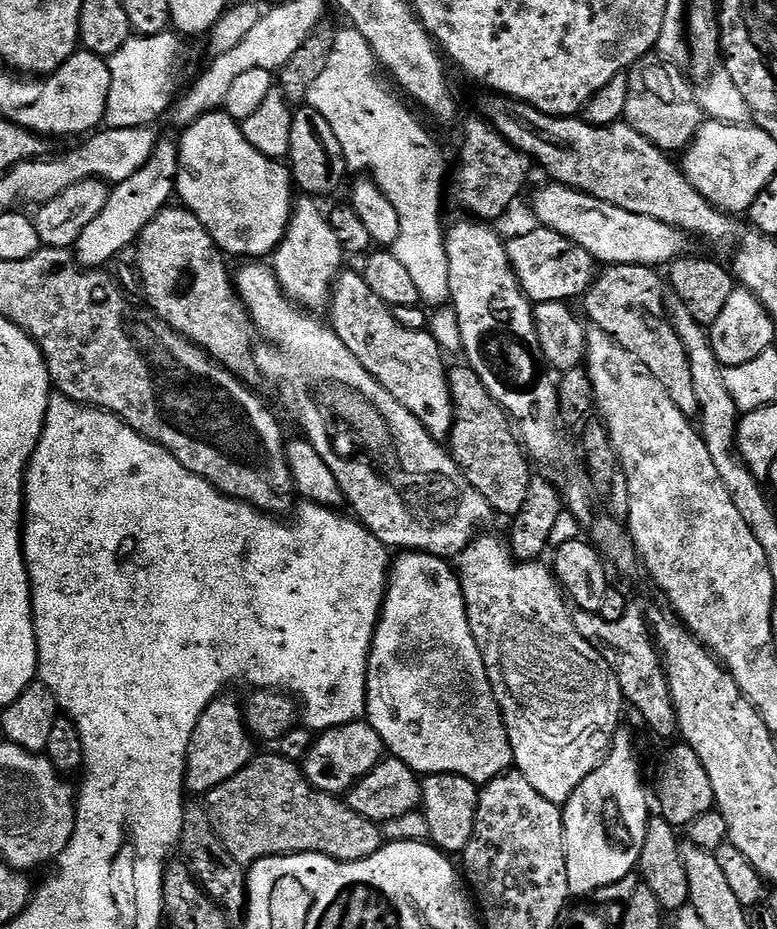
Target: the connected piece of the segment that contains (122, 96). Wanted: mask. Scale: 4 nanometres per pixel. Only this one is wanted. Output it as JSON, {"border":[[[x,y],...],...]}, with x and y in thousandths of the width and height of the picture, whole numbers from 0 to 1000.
{"border":[[[220,33],[197,39],[171,38],[157,54],[138,61],[142,75],[142,101],[136,105],[134,124],[138,137],[189,138],[199,135],[199,129],[223,115],[228,102],[227,72],[232,69],[232,46],[233,40]]]}

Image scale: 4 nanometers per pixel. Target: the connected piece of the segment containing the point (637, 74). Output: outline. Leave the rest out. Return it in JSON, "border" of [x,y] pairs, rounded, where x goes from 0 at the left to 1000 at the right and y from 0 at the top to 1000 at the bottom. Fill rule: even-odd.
{"border":[[[834,68],[816,69],[807,79],[803,129],[843,159],[861,166],[879,165],[909,131],[906,117],[901,114],[897,100],[885,96],[883,87],[869,86],[864,75],[855,69]]]}

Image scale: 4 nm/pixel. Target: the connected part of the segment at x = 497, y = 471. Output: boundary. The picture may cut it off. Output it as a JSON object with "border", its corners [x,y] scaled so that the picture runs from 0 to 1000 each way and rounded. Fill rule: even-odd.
{"border":[[[601,394],[582,396],[577,403],[584,454],[579,470],[579,490],[595,510],[625,536],[634,552],[658,558],[677,545],[677,532],[687,516],[687,504],[677,490],[655,445],[625,420],[611,398]]]}

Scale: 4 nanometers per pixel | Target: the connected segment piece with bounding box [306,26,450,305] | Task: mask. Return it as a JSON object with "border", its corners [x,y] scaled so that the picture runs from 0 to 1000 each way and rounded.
{"border":[[[444,28],[436,36],[431,36],[427,44],[427,53],[425,54],[425,67],[420,67],[420,75],[414,75],[414,80],[409,80],[409,85],[404,88],[404,93],[399,93],[399,101],[394,109],[395,115],[409,118],[409,123],[414,123],[414,127],[420,127],[420,131],[425,131],[425,136],[430,140],[430,144],[435,147],[435,153],[440,156],[440,166],[443,172],[448,177],[448,185],[463,185],[458,187],[476,187],[480,198],[488,202],[492,209],[497,209],[497,213],[502,213],[502,222],[507,222],[507,226],[512,226],[512,239],[515,240],[515,251],[510,257],[510,262],[503,264],[502,270],[512,278],[512,282],[517,282],[517,286],[523,286],[523,295],[533,304],[533,308],[538,312],[542,324],[547,328],[551,327],[571,327],[575,328],[579,323],[579,293],[577,291],[577,279],[571,269],[571,252],[574,241],[566,238],[566,209],[574,205],[574,189],[571,194],[571,168],[566,165],[566,159],[561,156],[561,151],[546,138],[535,138],[535,125],[508,103],[507,100],[499,99],[499,95],[492,87],[484,83],[486,76],[486,68],[484,60],[479,57],[476,50],[466,37],[457,33],[452,28]]]}

